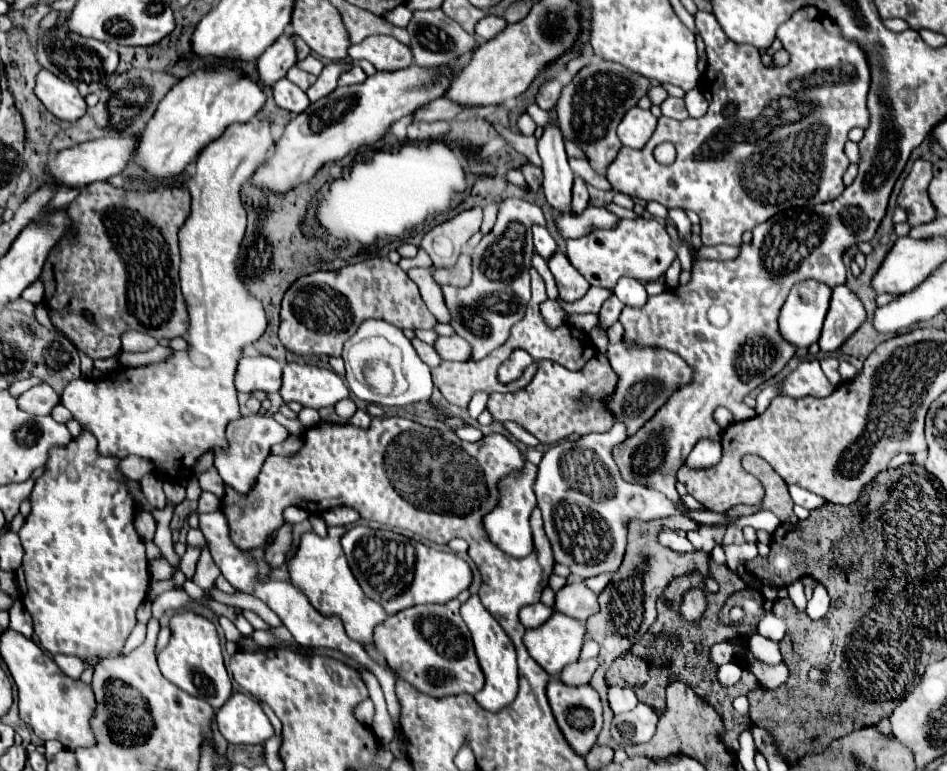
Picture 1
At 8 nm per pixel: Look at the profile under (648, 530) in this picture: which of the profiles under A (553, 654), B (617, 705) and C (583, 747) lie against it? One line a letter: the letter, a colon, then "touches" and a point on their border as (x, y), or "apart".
A: touches (585, 629)
B: touches (607, 701)
C: touches (601, 709)

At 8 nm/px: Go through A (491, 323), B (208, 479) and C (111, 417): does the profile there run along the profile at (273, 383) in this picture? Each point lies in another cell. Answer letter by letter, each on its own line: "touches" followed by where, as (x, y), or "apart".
A: apart
B: apart
C: touches (234, 375)

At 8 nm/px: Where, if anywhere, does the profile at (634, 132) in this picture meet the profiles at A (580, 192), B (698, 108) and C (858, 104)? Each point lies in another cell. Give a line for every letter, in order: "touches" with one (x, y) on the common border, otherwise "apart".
A: apart
B: apart
C: touches (647, 140)

